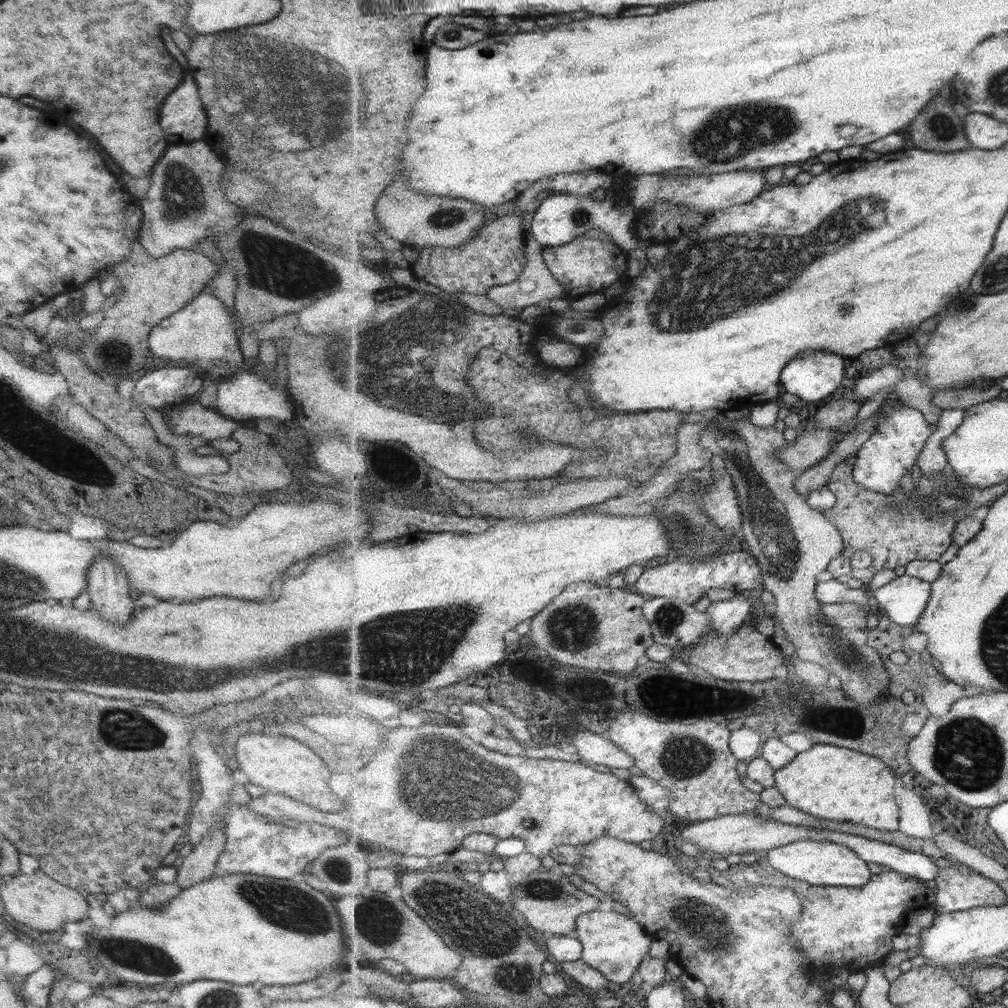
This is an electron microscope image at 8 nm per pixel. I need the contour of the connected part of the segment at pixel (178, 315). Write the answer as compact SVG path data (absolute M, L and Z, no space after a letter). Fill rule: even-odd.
M211 281L207 282L191 302L151 328L148 332L148 349L157 358L178 361L182 366L196 365L222 382L230 373L238 370L243 356L235 337L231 312L211 293L213 289Z

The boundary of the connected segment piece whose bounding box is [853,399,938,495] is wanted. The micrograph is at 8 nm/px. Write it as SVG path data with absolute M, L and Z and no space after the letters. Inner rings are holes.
M894 399L885 407L885 418L879 420L876 431L856 454L854 479L856 484L880 494L896 494L901 491L901 478L905 478L918 464L918 458L925 445L938 431L938 423L932 423L923 416L923 412Z

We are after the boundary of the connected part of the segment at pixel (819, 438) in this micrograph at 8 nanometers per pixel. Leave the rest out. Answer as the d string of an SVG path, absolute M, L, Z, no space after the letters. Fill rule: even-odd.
M817 427L815 431L797 437L795 444L780 450L778 457L796 474L801 474L822 461L832 451L831 444L839 442L841 438L843 435L839 430Z

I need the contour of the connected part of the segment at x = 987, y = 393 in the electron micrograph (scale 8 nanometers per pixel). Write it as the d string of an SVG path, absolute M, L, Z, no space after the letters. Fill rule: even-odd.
M993 385L987 390L974 389L969 386L965 388L941 389L934 393L931 403L936 411L947 409L965 408L983 404L989 400L999 399L1003 388L1000 385Z

